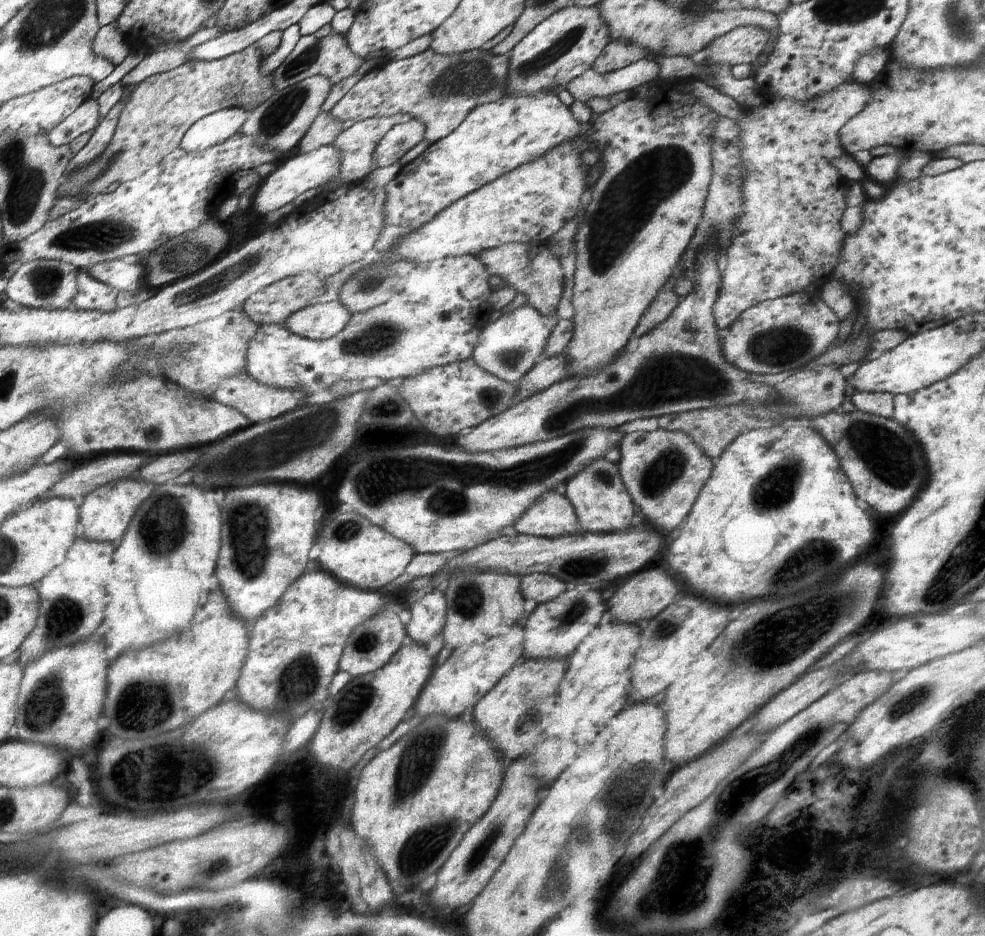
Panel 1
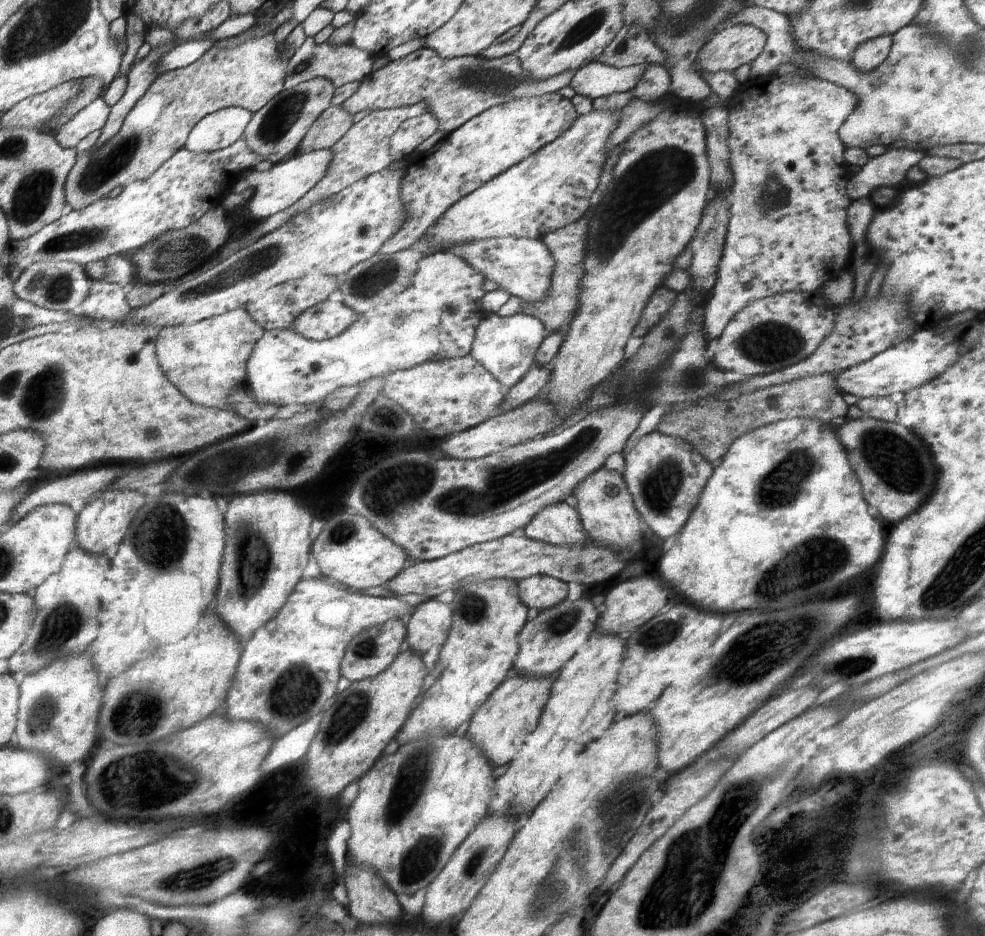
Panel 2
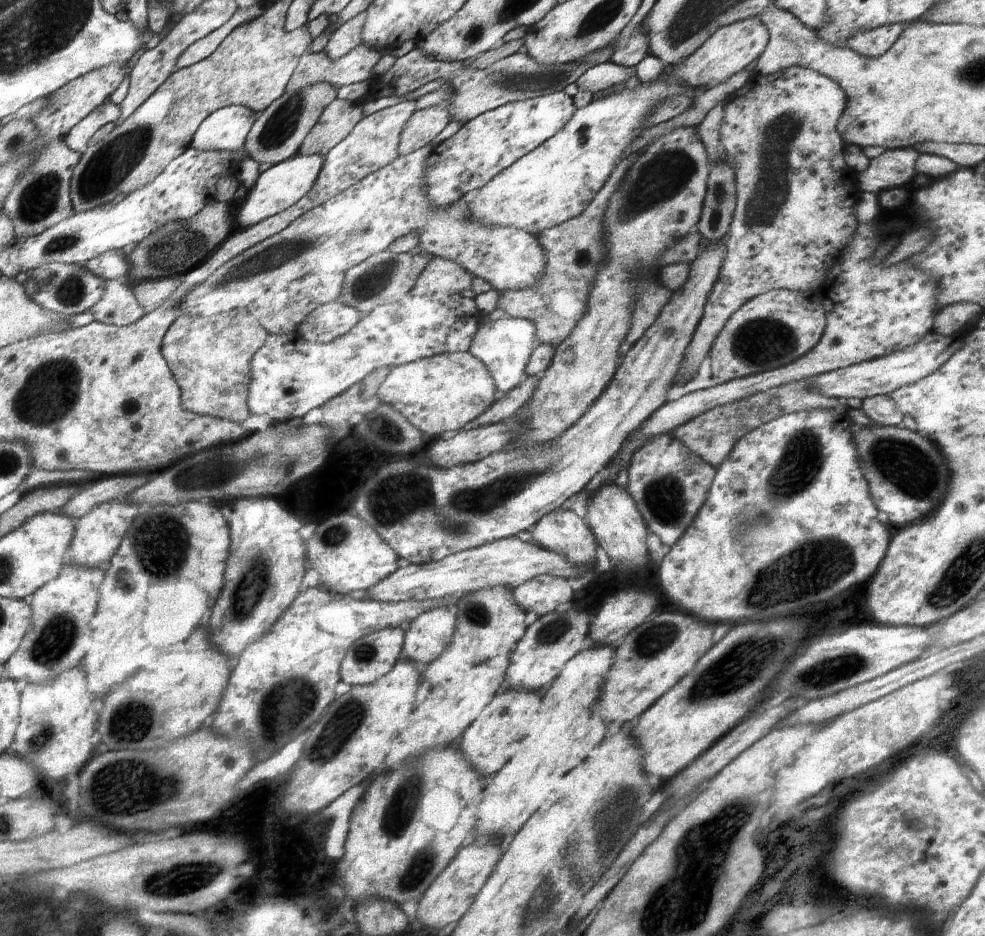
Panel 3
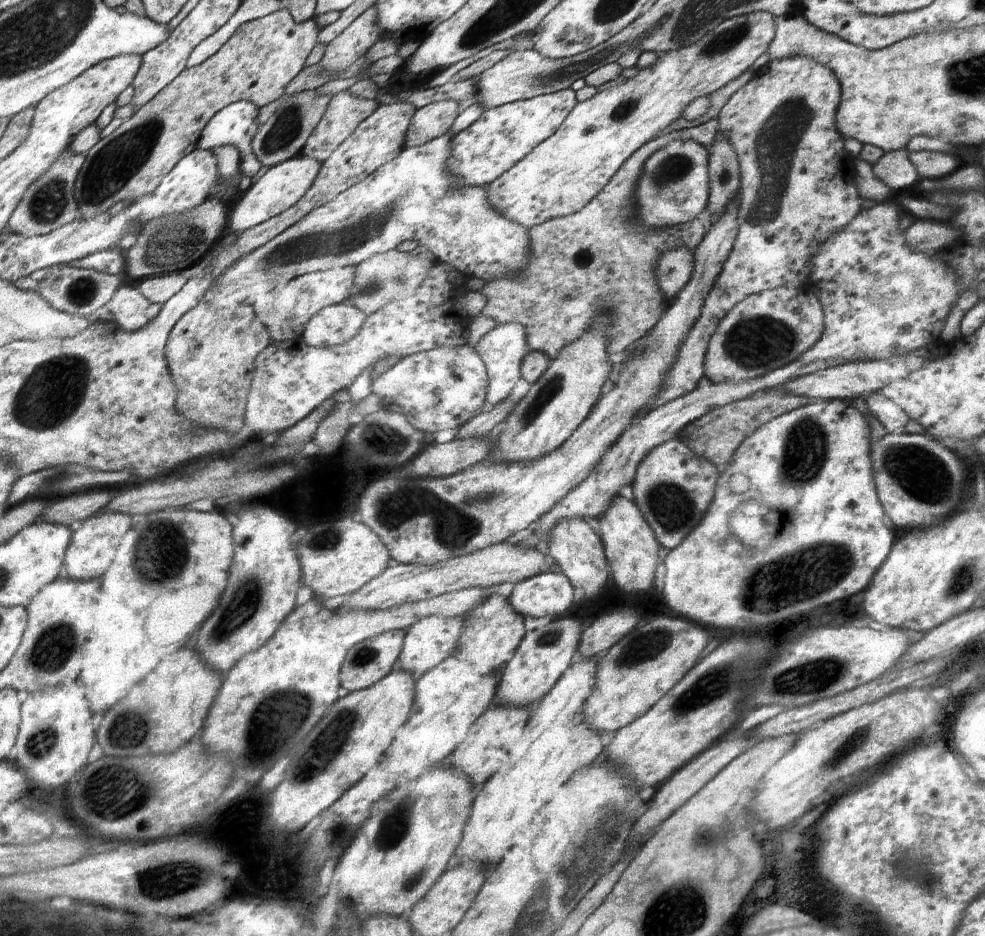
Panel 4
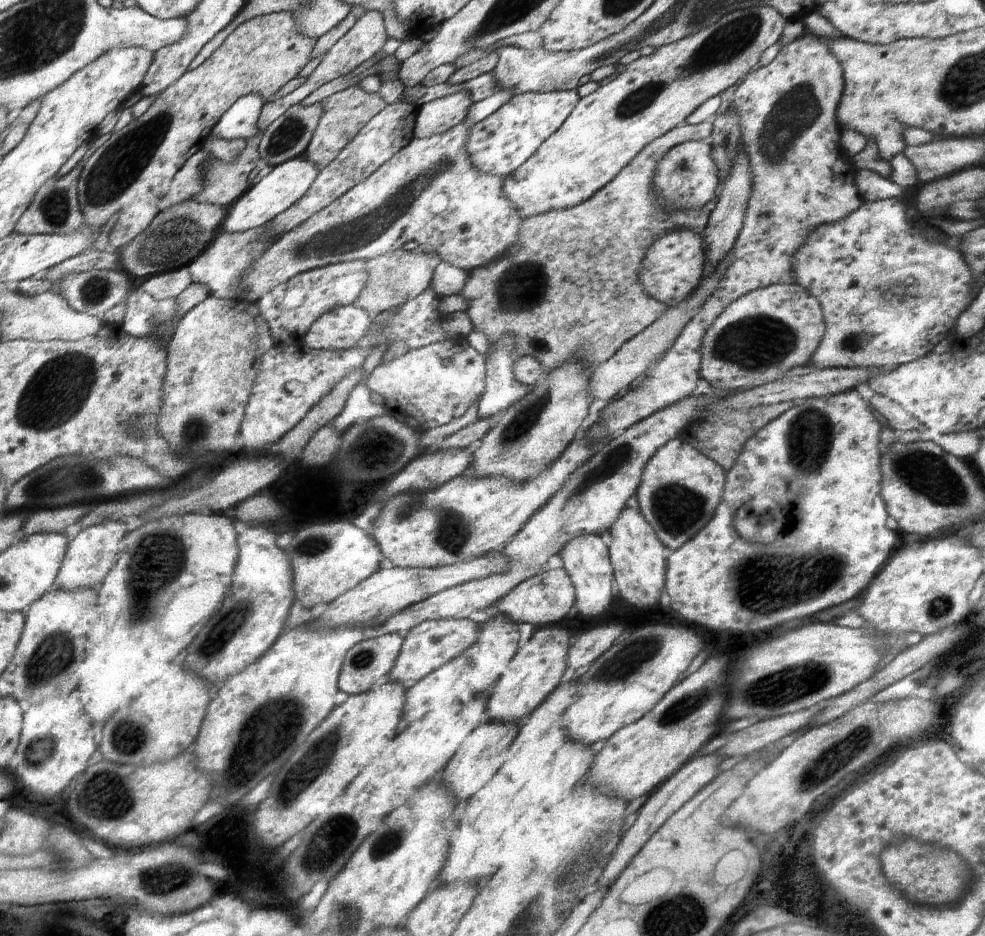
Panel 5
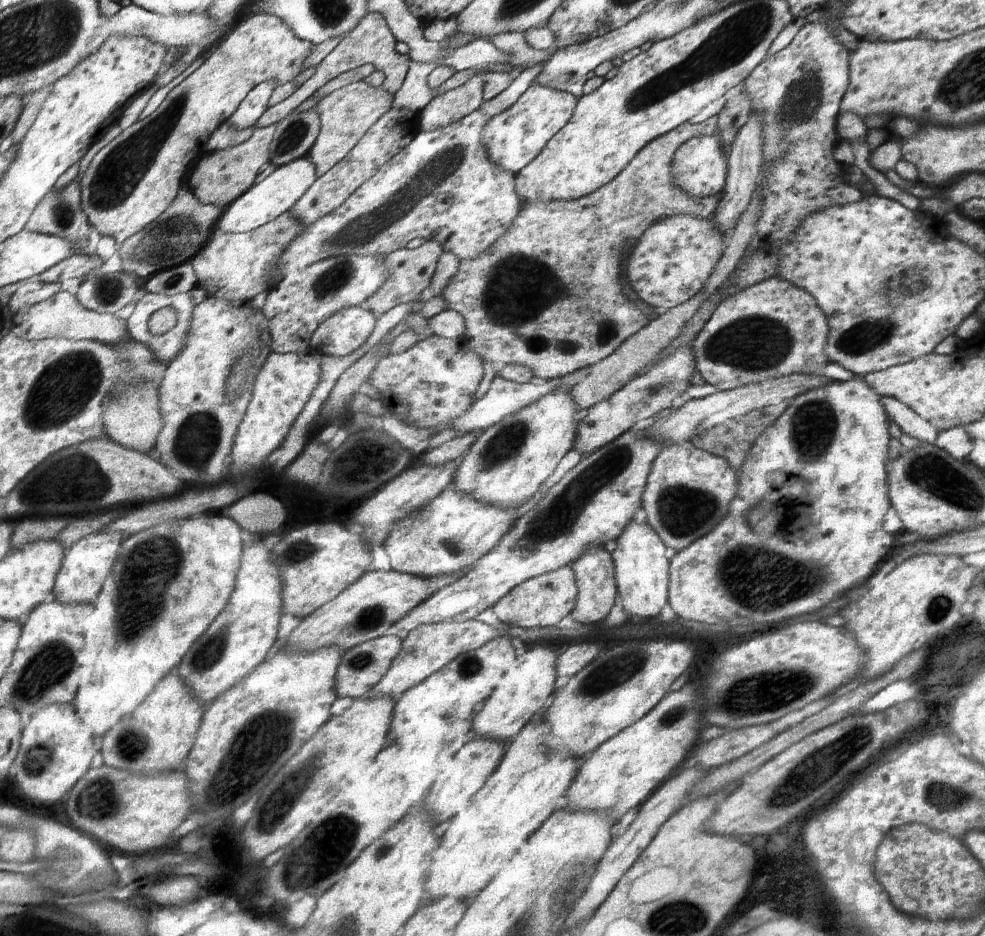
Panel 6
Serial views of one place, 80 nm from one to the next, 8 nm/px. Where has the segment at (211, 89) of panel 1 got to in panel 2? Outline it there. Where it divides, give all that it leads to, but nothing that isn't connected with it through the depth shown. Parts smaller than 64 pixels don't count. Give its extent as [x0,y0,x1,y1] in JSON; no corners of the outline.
[67,33,287,211]

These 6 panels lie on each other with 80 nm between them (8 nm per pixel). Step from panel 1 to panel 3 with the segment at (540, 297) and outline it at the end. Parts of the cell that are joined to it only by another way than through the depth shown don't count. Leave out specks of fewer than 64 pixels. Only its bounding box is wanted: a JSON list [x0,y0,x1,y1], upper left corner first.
[179,144,547,317]

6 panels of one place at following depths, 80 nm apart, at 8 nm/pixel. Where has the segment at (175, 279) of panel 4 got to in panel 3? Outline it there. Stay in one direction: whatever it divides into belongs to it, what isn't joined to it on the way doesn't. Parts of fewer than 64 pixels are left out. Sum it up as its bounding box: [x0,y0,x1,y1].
[134,276,181,313]

